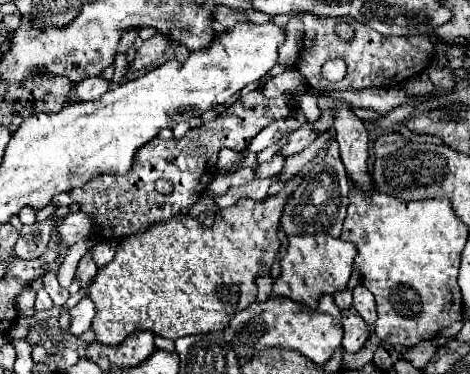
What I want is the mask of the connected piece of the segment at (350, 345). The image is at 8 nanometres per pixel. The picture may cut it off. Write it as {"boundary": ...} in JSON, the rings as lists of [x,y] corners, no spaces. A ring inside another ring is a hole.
{"boundary":[[[353,306],[341,310],[341,316],[343,316],[343,348],[347,352],[357,352],[369,336],[369,326],[361,320]]]}

